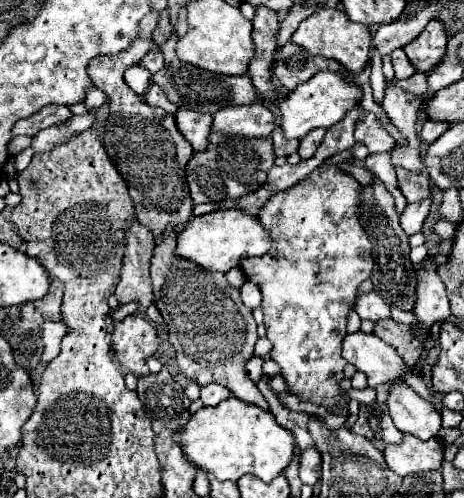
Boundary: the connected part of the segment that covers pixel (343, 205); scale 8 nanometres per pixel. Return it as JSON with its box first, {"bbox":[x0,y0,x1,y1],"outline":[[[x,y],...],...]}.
{"bbox":[240,165,374,417],"outline":[[[336,165],[330,169],[314,169],[292,189],[272,197],[272,201],[268,201],[268,205],[264,205],[258,215],[264,229],[268,229],[270,237],[276,241],[276,251],[262,257],[248,257],[240,263],[246,277],[262,291],[266,337],[272,343],[270,357],[280,365],[280,375],[286,381],[288,391],[294,393],[300,401],[324,405],[328,413],[342,417],[348,417],[348,403],[340,387],[346,367],[346,361],[340,353],[340,341],[346,335],[348,313],[352,309],[352,301],[356,301],[358,287],[362,281],[370,279],[374,267],[372,245],[358,221],[358,191],[360,183],[338,171]]]}

